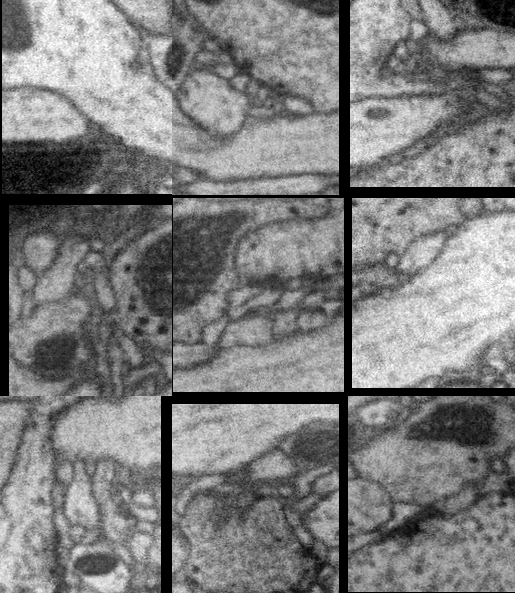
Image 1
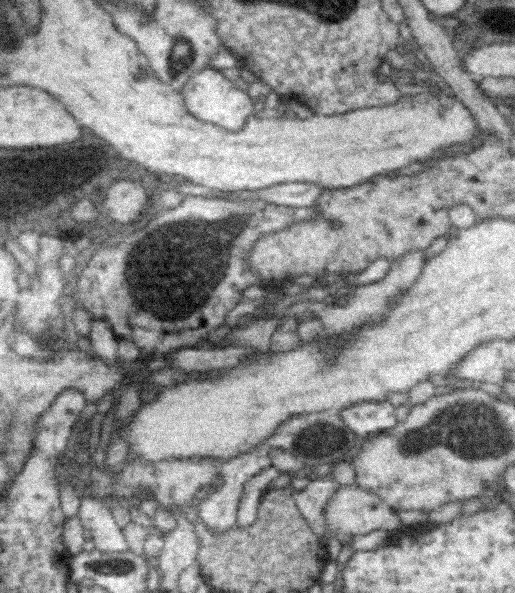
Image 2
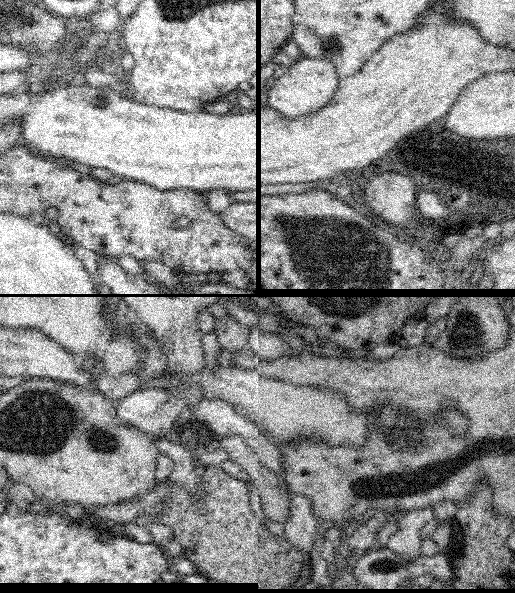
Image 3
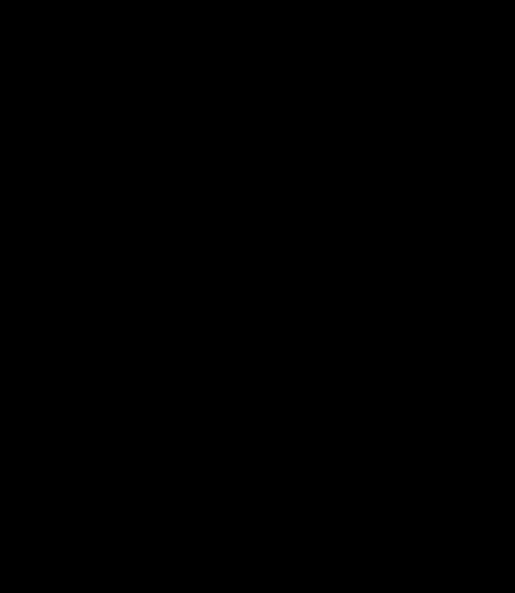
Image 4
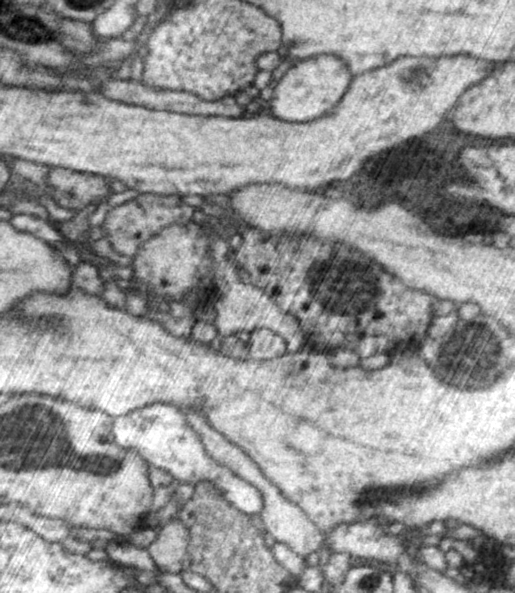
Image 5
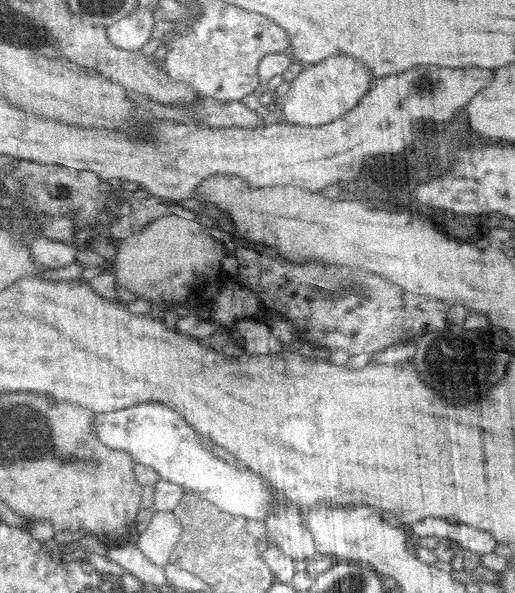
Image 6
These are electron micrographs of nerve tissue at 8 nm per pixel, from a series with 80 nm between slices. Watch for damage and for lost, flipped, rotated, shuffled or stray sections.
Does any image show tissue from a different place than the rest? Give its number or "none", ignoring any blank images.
none

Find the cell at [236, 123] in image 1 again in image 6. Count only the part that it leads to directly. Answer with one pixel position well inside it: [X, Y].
[321, 92]

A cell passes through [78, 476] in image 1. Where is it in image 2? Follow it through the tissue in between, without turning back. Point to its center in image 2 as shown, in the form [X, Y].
[107, 537]

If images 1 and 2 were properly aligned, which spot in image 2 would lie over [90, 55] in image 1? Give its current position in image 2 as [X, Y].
[89, 59]

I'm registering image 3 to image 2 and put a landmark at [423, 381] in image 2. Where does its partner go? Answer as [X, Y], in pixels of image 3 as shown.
[91, 371]

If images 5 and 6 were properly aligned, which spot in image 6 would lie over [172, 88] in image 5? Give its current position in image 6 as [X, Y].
[182, 93]

